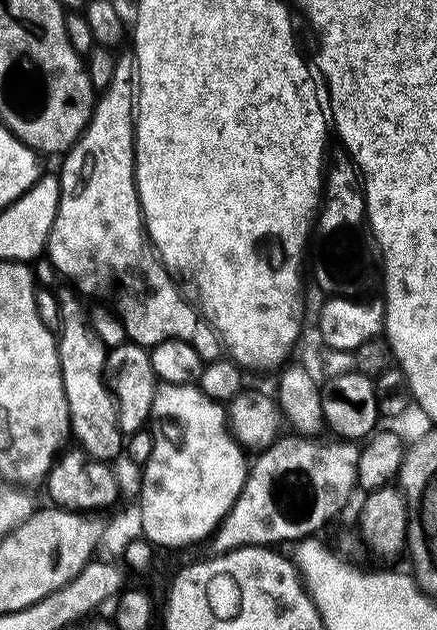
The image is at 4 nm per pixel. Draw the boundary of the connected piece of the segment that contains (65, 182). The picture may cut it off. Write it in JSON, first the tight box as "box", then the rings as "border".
{"box":[45,54,224,361],"border":[[[119,54],[114,61],[114,72],[112,73],[112,81],[108,85],[106,91],[101,92],[97,96],[94,112],[90,114],[90,123],[82,130],[82,135],[77,143],[65,152],[62,163],[62,171],[60,170],[60,182],[62,185],[62,196],[60,197],[60,205],[56,213],[56,221],[52,225],[52,233],[49,241],[46,242],[45,254],[50,255],[50,263],[62,275],[67,275],[72,282],[78,283],[78,287],[86,295],[95,295],[98,299],[111,299],[113,310],[119,319],[122,320],[126,337],[129,342],[139,343],[141,347],[152,349],[156,345],[160,345],[169,339],[179,339],[188,345],[192,345],[192,349],[196,349],[196,353],[200,353],[200,357],[204,361],[212,359],[221,359],[224,355],[222,341],[219,339],[218,332],[213,326],[200,314],[199,308],[193,302],[191,304],[184,296],[178,292],[178,287],[174,284],[171,268],[163,262],[162,256],[159,255],[157,248],[154,247],[153,241],[150,239],[149,232],[146,231],[146,223],[142,218],[141,203],[138,200],[137,185],[135,183],[135,104],[138,98],[138,73],[135,67],[135,58],[133,54]]]}

